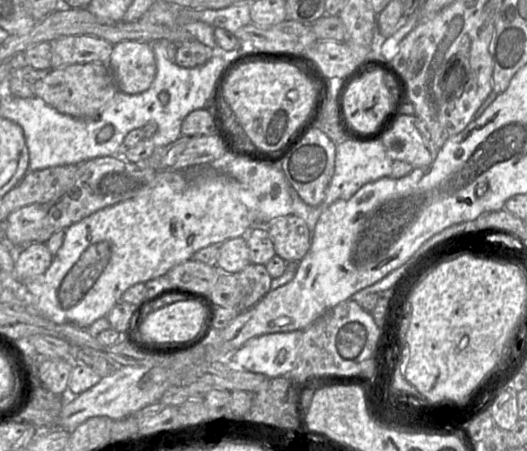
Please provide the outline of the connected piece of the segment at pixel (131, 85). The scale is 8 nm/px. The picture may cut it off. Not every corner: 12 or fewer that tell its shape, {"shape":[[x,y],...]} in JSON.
{"shape":[[152,44],[113,45],[107,63],[120,92],[146,91],[156,76]]}

